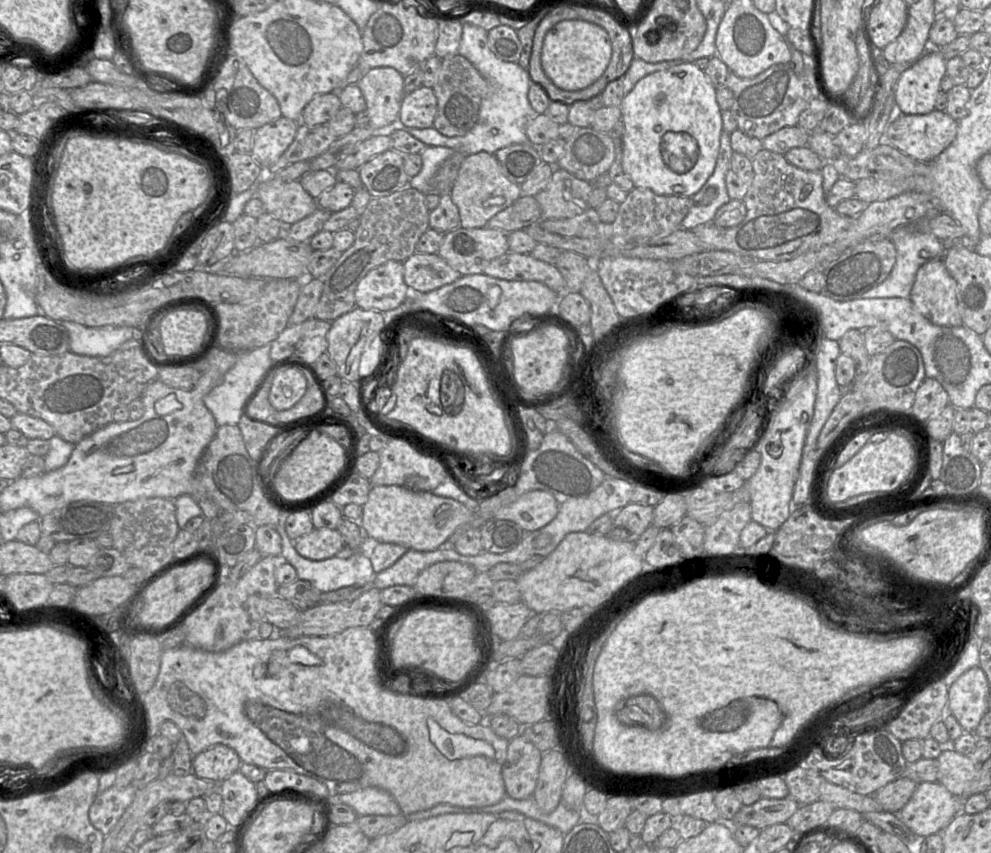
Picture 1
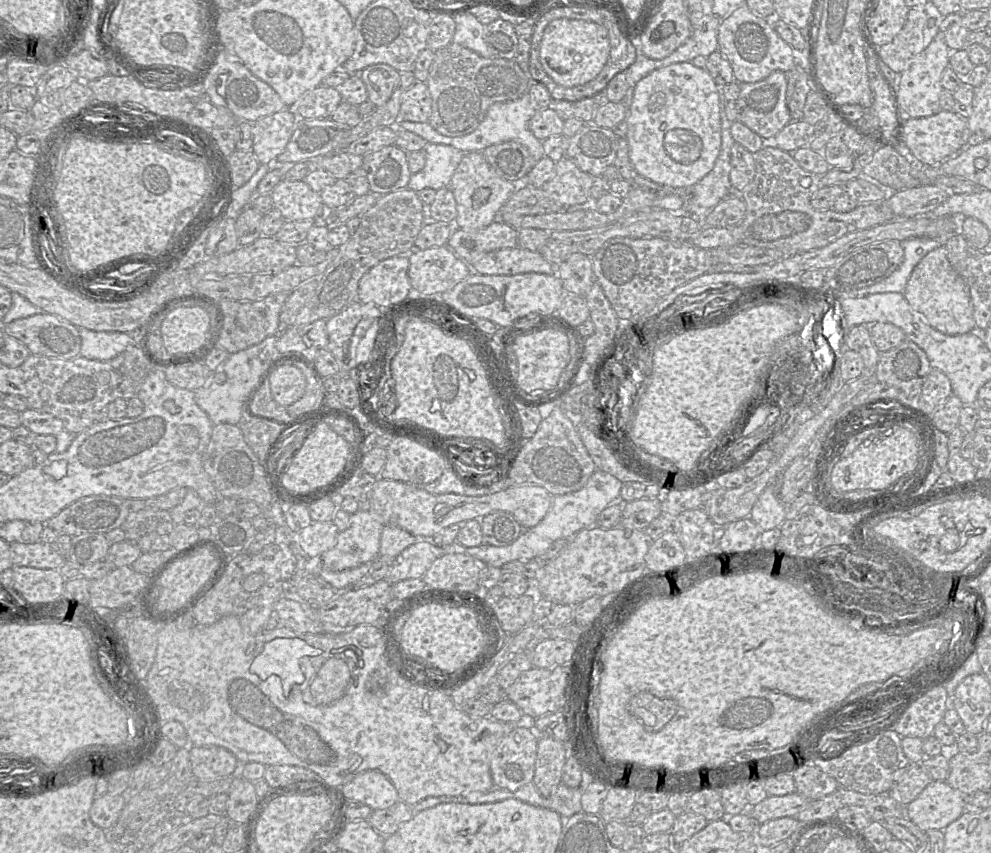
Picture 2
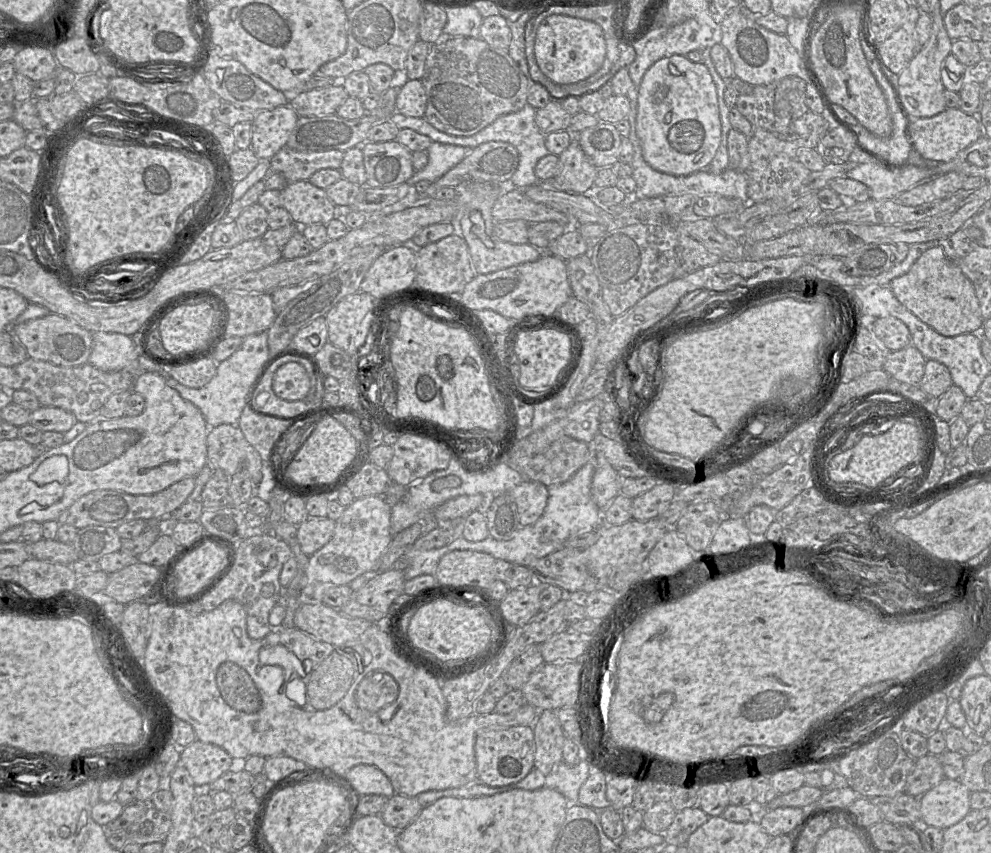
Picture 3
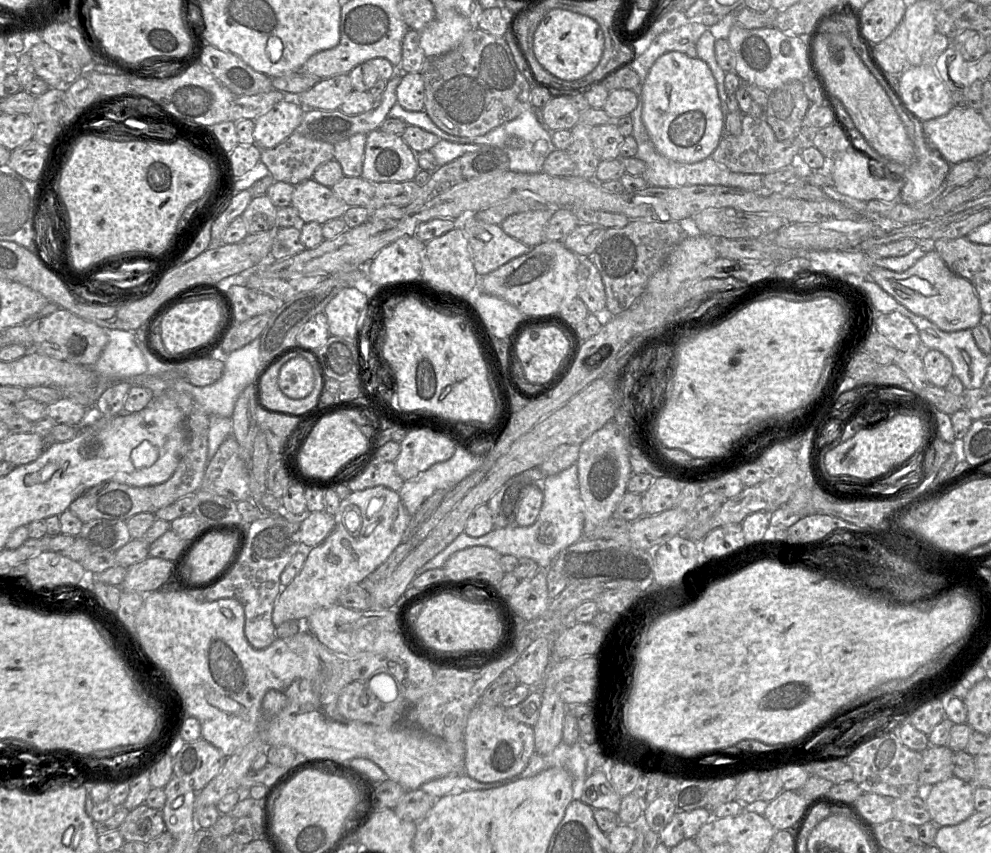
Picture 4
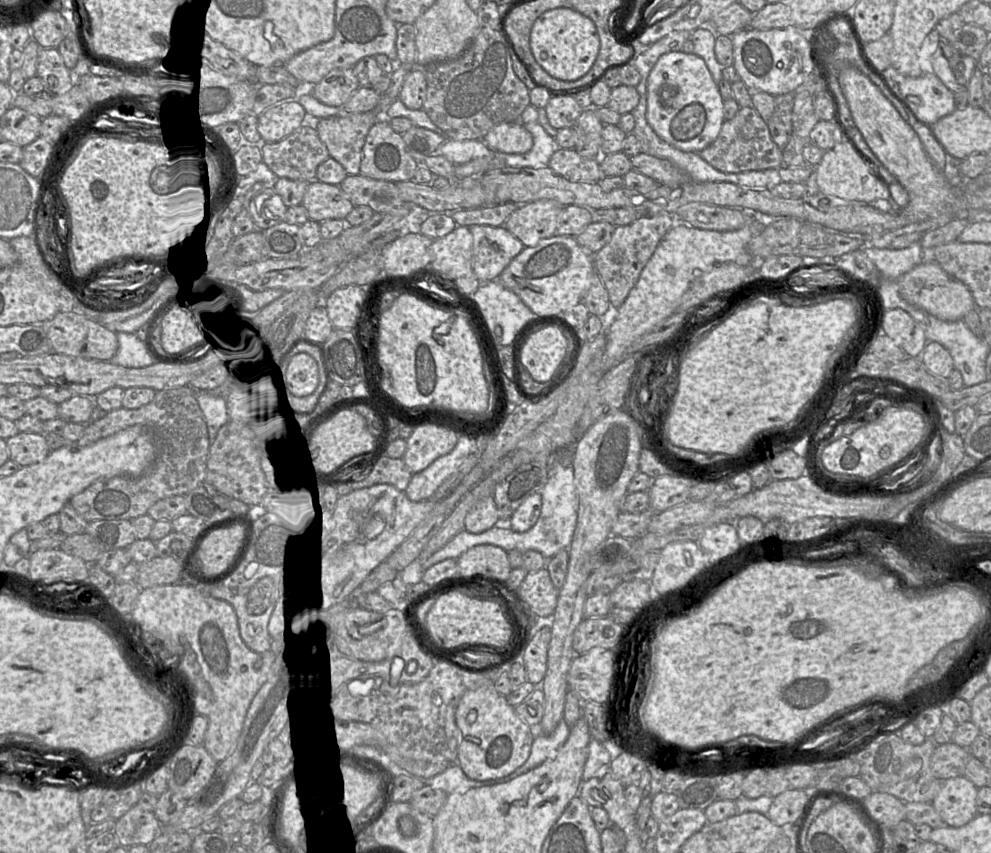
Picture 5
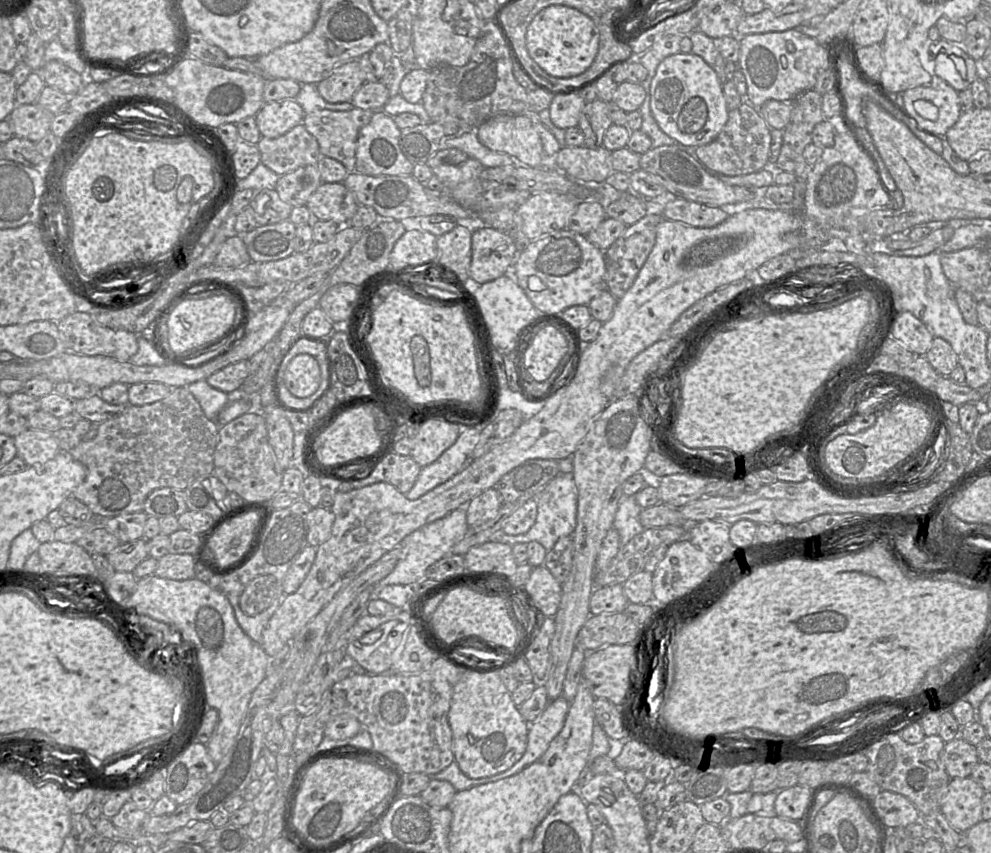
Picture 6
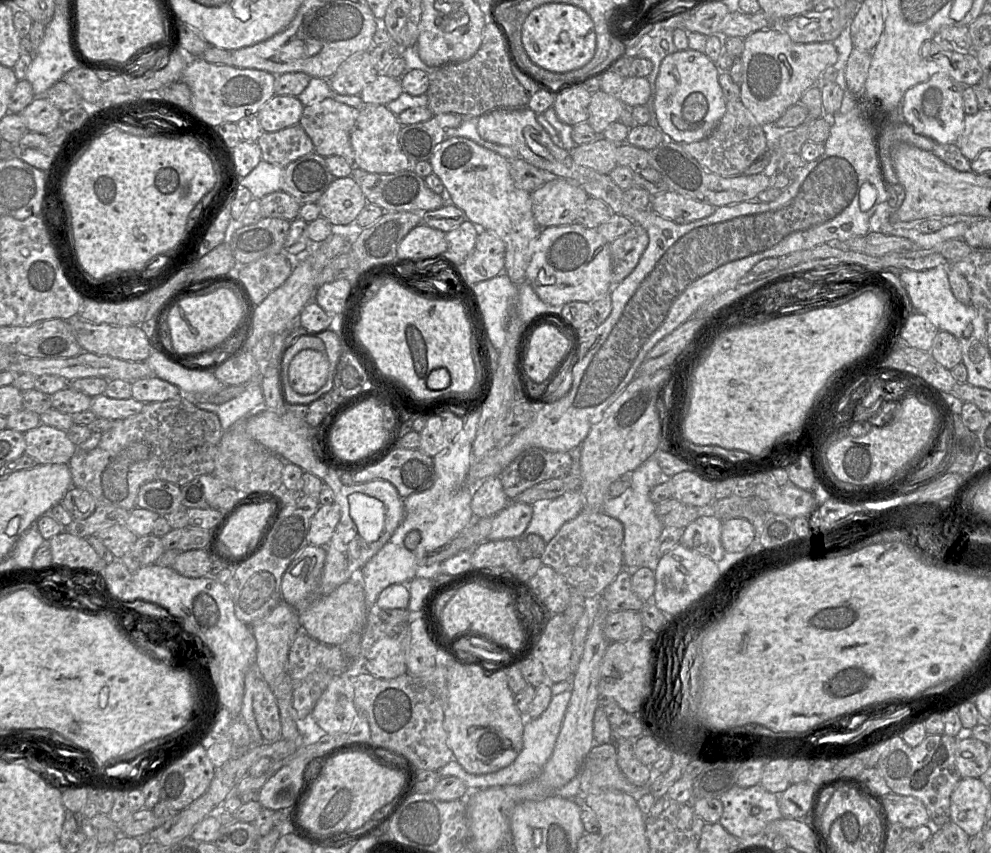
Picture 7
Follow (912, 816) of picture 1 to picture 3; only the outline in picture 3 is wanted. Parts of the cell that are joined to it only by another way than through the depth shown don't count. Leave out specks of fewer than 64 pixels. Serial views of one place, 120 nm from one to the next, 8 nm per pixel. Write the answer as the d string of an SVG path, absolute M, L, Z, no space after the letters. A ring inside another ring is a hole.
M944 778L919 797L920 824L946 829L971 810L971 792L958 780Z

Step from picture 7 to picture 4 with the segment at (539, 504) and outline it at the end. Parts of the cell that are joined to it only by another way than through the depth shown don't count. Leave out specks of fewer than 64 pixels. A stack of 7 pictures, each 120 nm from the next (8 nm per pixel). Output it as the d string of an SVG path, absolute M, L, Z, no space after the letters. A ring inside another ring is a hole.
M571 465L556 475L546 476L541 483L543 504L537 520L527 527L516 524L505 528L494 528L481 537L471 537L462 532L443 551L418 569L416 576L427 570L442 568L447 559L455 552L472 546L486 546L501 555L512 555L516 558L530 558L541 569L547 569L560 551L578 542L583 537L585 506L581 498L578 480L578 466Z

